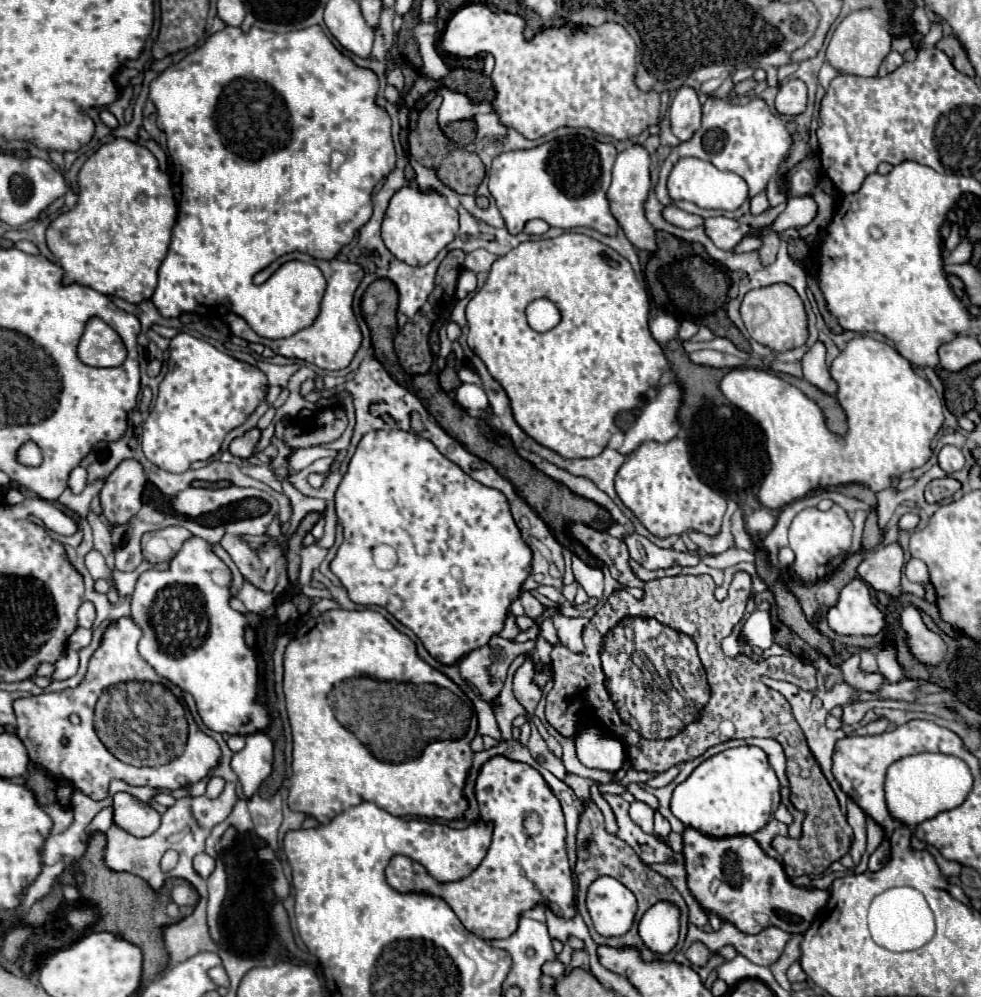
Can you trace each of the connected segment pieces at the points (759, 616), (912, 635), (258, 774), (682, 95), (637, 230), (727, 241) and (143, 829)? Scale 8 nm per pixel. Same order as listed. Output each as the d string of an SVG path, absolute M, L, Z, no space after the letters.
M757 609L743 625L743 635L753 647L769 649L773 645L773 623L771 615L765 609Z
M915 607L903 609L899 613L897 621L899 621L899 625L903 627L903 631L909 637L911 653L919 661L923 661L927 665L937 665L945 657L947 647L945 647L943 639L937 633L933 633L933 631L929 631L925 627L925 623L921 621L921 615L919 615L919 611Z
M259 731L245 737L245 747L237 751L231 759L231 767L237 773L245 797L251 797L261 781L271 773L273 765L273 743L271 739Z
M683 85L671 103L671 131L681 139L687 141L691 135L701 127L701 103L699 93L693 87Z
M631 145L625 151L621 151L617 155L617 161L613 167L613 181L607 191L607 197L611 199L611 211L619 219L619 225L625 231L625 235L629 237L629 241L637 249L655 251L655 229L645 219L645 211L643 211L643 203L647 199L649 183L651 183L649 165L651 165L651 157L643 145Z
M727 217L705 219L705 233L721 249L735 249L743 241L743 237L747 237L751 231L753 229L749 225L743 225L737 219Z
M117 793L113 799L113 809L115 825L123 827L135 837L151 835L161 823L161 815L149 803L143 803L129 793Z

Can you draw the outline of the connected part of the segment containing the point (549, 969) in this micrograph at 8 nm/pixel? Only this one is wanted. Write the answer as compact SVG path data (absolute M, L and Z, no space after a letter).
M547 961L545 965L543 965L543 973L545 975L551 975L551 977L555 977L555 979L559 979L559 977L563 977L565 975L565 967L563 967L563 963L561 961Z

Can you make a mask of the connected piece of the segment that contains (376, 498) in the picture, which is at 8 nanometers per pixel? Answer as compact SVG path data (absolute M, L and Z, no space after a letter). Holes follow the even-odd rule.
M401 429L369 431L337 489L335 507L345 529L345 541L331 561L331 571L341 579L353 603L385 607L445 665L457 663L469 651L487 645L503 629L509 605L519 597L521 585L531 573L533 553L499 489L471 479L457 463L441 455L429 439ZM381 543L397 549L399 561L391 571L381 571L373 565L371 549Z

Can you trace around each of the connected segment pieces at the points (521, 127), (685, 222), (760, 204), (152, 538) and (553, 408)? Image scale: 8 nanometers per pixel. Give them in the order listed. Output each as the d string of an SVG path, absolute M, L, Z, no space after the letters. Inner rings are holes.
M471 3L471 5L465 5L461 7L449 21L447 25L447 31L443 35L443 49L451 55L457 55L457 57L475 57L480 53L491 53L495 57L495 69L491 73L491 79L495 83L495 91L497 91L497 97L493 101L493 105L497 107L497 113L501 117L501 123L507 125L507 127L513 127L517 129L521 135L525 135L527 139L539 139L547 133L551 133L553 129L557 127L563 127L563 125L569 125L569 127L591 127L593 131L601 133L601 135L611 135L613 139L617 141L625 141L625 139L631 139L635 135L639 135L641 131L645 131L649 125L659 125L661 119L659 119L659 93L655 91L649 91L649 93L643 93L637 83L635 83L635 73L637 73L637 63L635 63L635 41L631 39L631 35L619 27L617 23L605 23L605 25L599 25L599 27L547 27L547 29L541 29L533 39L525 39L524 35L525 21L515 13L507 13L507 11L491 11L487 5L481 5L481 3Z
M665 207L663 211L665 219L677 227L683 227L683 229L695 229L695 227L701 227L703 225L703 217L699 215L691 215L687 211L681 211L677 207Z
M765 191L751 199L751 213L753 213L753 215L763 213L767 207L769 207L769 199L767 199L767 193L765 193Z
M165 527L159 531L151 531L143 535L143 557L151 563L163 563L171 561L175 553L181 549L181 545L191 539L193 533L185 527Z
M563 233L553 239L527 241L493 263L489 279L469 301L467 343L509 395L515 421L527 435L563 457L593 457L617 431L615 415L635 409L641 395L645 397L667 369L661 345L649 331L647 293L629 261L589 235ZM535 299L549 299L561 311L559 325L547 333L535 333L527 325L525 307Z

